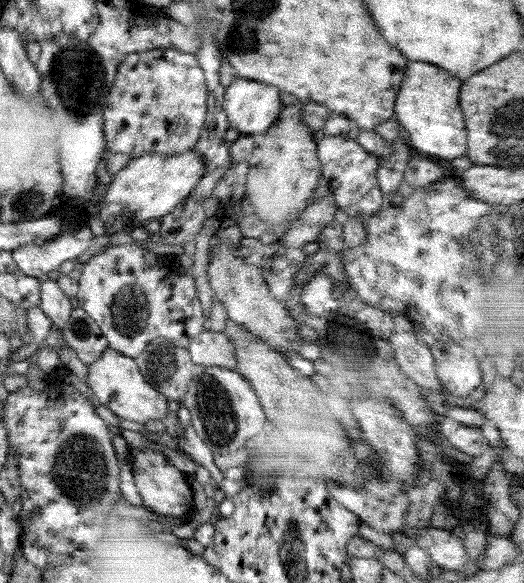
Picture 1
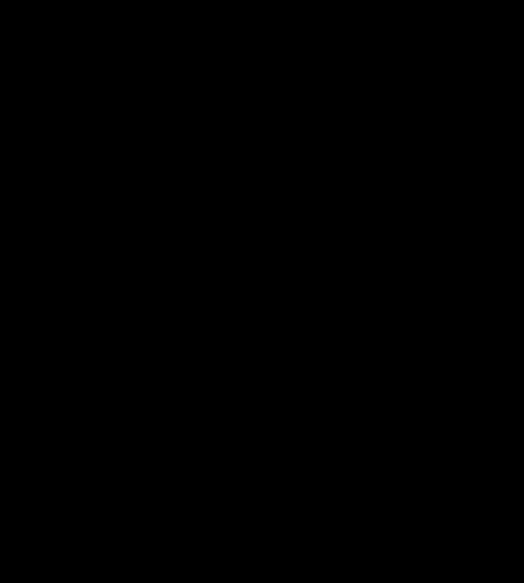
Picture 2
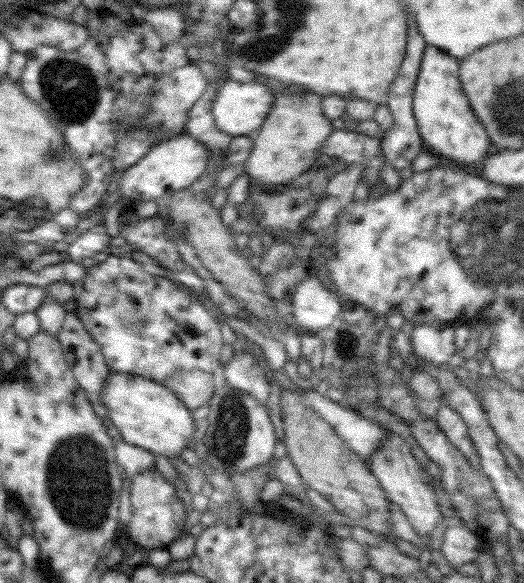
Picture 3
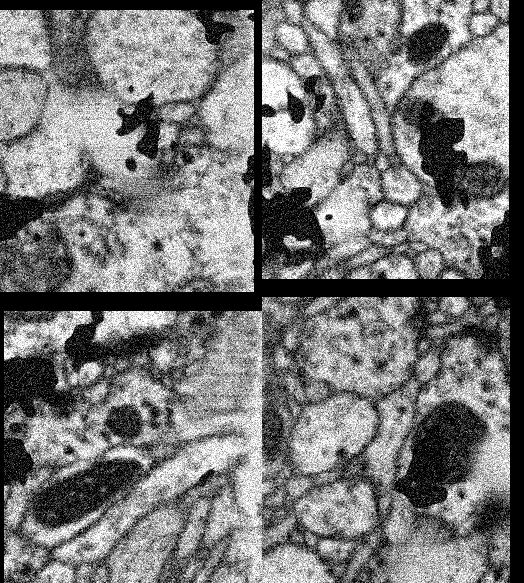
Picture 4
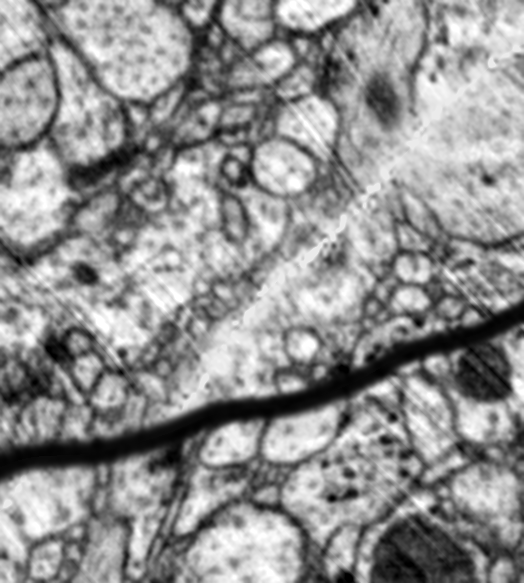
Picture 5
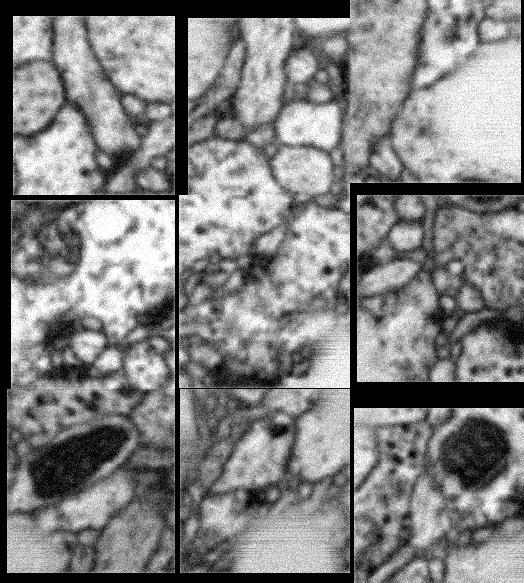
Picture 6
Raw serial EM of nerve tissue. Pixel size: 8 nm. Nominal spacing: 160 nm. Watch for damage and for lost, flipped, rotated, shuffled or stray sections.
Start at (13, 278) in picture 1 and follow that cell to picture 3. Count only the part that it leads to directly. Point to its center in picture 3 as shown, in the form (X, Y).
(19, 298)

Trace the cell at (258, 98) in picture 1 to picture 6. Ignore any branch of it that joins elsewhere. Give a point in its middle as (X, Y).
(302, 123)

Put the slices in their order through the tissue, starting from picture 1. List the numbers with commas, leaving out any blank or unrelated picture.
1, 3, 4, 6, 5

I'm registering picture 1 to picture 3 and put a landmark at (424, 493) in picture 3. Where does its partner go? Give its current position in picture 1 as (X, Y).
(428, 499)

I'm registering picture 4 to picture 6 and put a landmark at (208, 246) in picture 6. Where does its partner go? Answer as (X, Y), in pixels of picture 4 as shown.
(196, 265)

